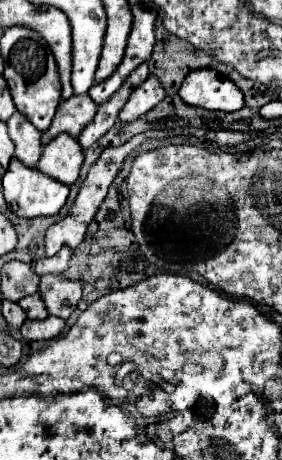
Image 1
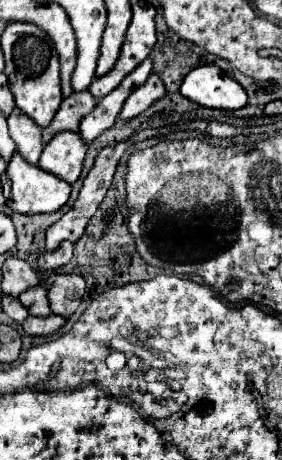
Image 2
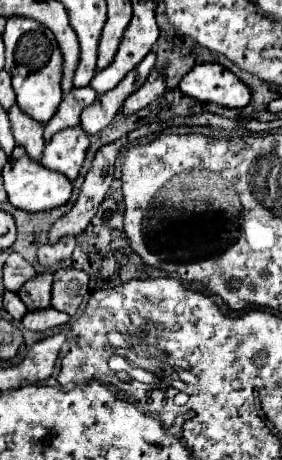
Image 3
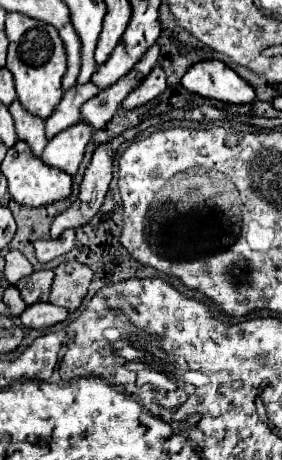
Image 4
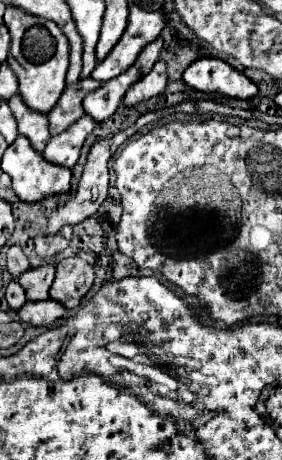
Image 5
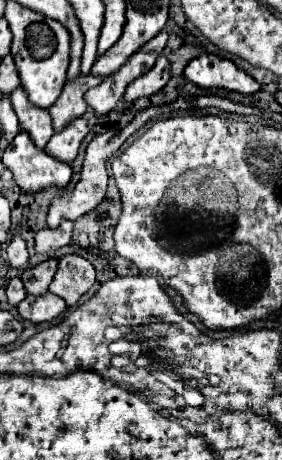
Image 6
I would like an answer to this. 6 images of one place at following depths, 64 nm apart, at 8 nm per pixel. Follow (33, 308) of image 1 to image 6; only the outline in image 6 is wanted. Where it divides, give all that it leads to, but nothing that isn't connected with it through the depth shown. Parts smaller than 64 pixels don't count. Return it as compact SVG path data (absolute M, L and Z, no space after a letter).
M48 258L32 268L24 268L22 272L22 280L26 286L28 294L44 294L48 292L48 286L56 274L58 268L58 260L56 258Z

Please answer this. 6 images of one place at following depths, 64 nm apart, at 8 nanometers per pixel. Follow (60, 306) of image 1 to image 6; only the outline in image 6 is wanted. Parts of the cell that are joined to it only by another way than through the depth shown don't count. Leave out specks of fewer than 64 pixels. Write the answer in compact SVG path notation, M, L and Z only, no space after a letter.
M76 254L60 258L58 272L50 284L50 292L60 296L68 306L74 306L94 284L96 270L94 266Z

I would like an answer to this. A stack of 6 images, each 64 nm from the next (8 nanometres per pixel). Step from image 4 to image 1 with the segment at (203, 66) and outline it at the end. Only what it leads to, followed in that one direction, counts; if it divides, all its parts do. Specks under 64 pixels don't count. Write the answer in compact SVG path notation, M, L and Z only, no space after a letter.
M200 68L184 78L180 96L186 104L206 110L236 112L244 106L244 94L240 88L220 72L212 68Z

